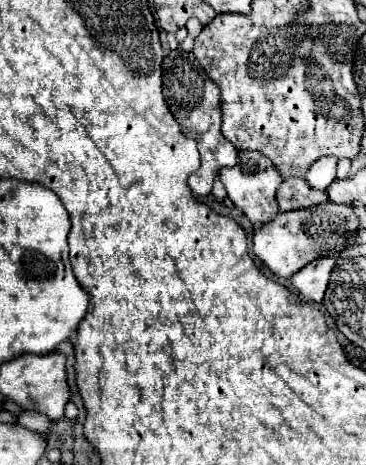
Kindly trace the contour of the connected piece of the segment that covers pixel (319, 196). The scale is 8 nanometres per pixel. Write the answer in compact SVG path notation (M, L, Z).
M289 178L283 180L277 192L277 204L281 212L297 210L297 208L309 208L321 202L327 202L327 192L311 188L303 178Z

